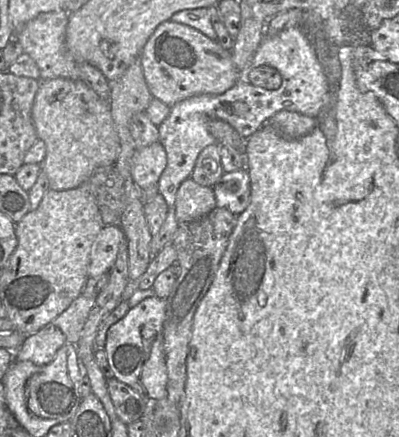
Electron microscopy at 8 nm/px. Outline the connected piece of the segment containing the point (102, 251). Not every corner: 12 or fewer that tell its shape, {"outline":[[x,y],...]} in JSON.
{"outline":[[121,226],[100,230],[89,277],[108,274],[125,240]]}

